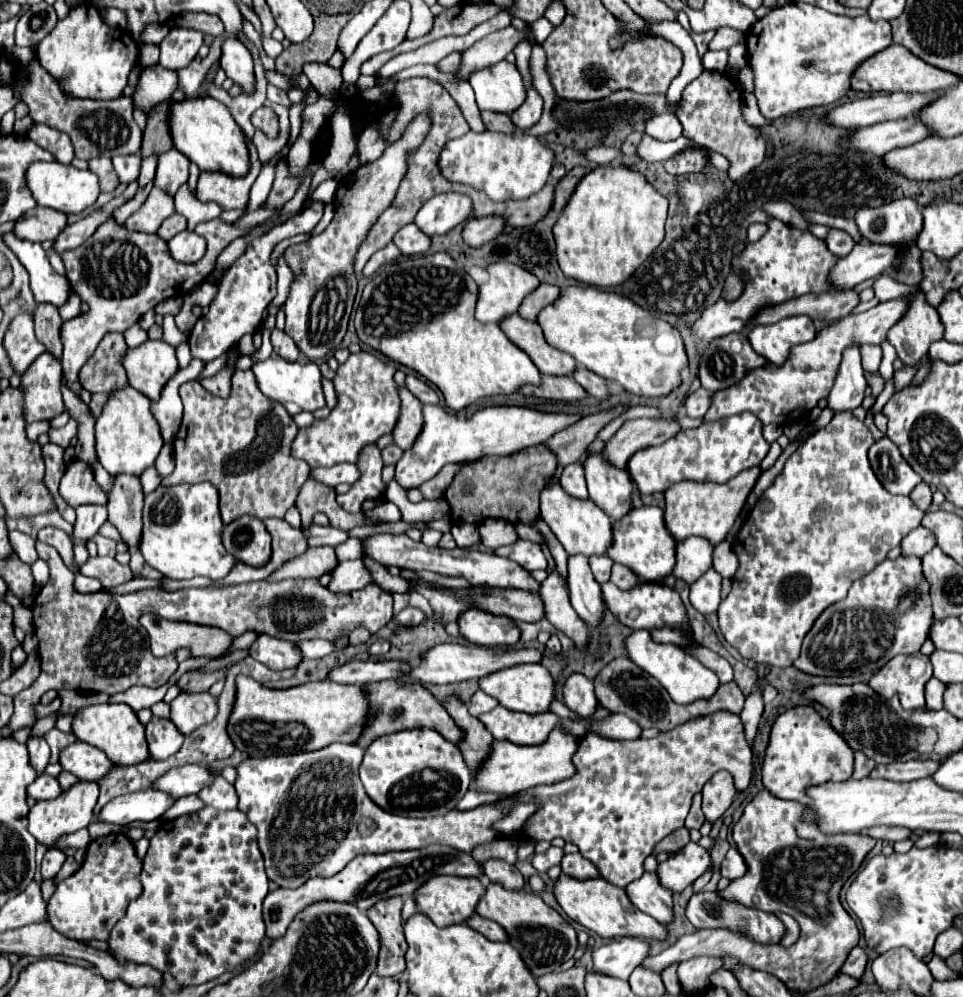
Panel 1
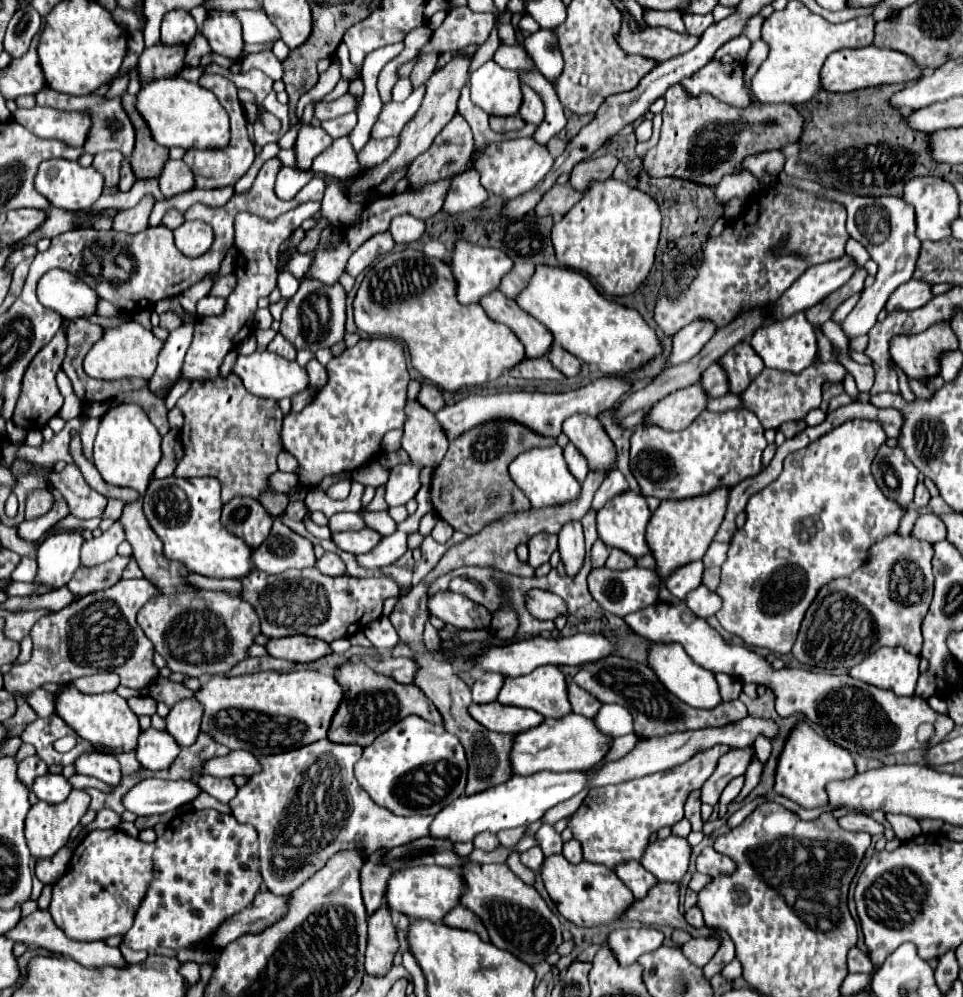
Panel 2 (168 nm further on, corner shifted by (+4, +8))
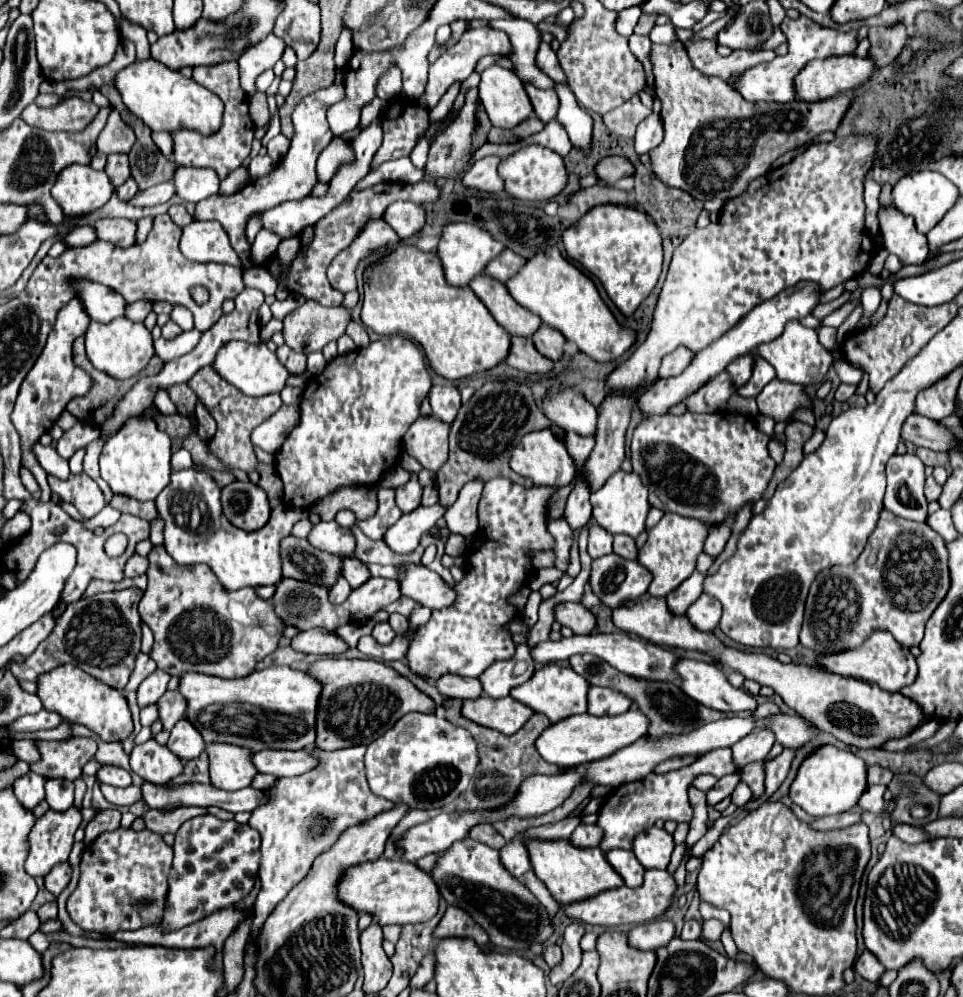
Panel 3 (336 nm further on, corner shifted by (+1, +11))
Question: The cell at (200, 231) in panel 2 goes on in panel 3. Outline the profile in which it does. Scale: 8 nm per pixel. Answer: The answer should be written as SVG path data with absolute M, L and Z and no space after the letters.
M191 222L183 228L181 252L193 262L217 262L241 266L237 252L229 244L229 236L217 222Z

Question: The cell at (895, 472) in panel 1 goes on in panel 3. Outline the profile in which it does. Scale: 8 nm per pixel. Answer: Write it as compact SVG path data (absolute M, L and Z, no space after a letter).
M891 456L887 462L885 508L899 518L927 522L927 498L923 494L925 474L923 462L917 456Z

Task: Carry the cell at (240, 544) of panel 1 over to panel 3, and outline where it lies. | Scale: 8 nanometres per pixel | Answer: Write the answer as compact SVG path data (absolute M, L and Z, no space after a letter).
M239 480L221 488L221 506L227 520L247 532L263 528L271 514L267 494L259 486Z

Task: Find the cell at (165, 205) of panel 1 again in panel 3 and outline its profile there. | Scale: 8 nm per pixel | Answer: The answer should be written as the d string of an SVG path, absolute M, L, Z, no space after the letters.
M123 218L97 220L93 224L93 228L95 228L95 234L99 240L107 240L119 248L129 248L135 244L137 224L133 220L123 220Z

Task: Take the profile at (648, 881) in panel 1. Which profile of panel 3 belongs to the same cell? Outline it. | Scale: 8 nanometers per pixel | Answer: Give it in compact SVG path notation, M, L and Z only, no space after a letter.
M615 848L615 850L607 852L605 858L629 888L637 888L639 884L643 884L645 868L639 864L639 860L635 858L635 854L631 850L623 852L621 848Z

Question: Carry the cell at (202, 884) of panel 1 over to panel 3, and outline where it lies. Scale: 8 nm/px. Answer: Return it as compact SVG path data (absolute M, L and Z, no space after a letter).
M211 814L187 820L175 834L175 858L169 876L163 926L167 926L167 930L179 930L219 908L233 906L247 896L259 870L259 844L259 832L247 824L243 826L235 820L223 822Z

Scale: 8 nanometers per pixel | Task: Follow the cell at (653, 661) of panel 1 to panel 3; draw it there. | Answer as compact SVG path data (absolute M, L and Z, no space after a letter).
M681 660L677 664L677 674L681 676L681 690L707 708L719 712L753 712L757 708L755 698L747 690L731 686L723 670L715 664Z

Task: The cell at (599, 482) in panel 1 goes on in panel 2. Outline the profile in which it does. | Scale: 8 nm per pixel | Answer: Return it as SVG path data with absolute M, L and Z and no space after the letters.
M572 415L564 421L562 431L570 443L586 457L590 471L610 471L616 463L616 449L600 419L590 415Z

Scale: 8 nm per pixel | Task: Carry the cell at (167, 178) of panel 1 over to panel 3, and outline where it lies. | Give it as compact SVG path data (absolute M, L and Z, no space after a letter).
M177 168L175 172L177 196L187 202L199 202L219 192L219 178L211 168Z

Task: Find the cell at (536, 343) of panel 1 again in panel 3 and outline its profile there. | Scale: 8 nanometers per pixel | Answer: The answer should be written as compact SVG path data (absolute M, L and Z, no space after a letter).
M487 274L483 276L475 276L475 280L471 280L469 288L479 296L479 300L489 308L489 312L493 314L493 318L513 336L533 336L535 330L541 326L539 316L535 316L533 312L529 312L527 308L523 308L521 304L517 304L505 284L499 284L497 280L491 280Z

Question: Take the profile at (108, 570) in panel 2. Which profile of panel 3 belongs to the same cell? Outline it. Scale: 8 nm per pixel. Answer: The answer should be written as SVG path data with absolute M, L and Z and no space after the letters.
M133 554L133 556L127 560L127 564L125 564L125 576L127 576L127 578L141 576L141 574L147 572L147 568L149 568L147 558L143 558L143 556L139 556L139 554Z

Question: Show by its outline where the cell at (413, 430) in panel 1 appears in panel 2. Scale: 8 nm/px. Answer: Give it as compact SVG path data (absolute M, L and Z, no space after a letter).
M406 401L406 425L402 437L402 449L410 459L424 467L438 467L448 451L448 441L438 425L436 417L428 413L418 401Z

